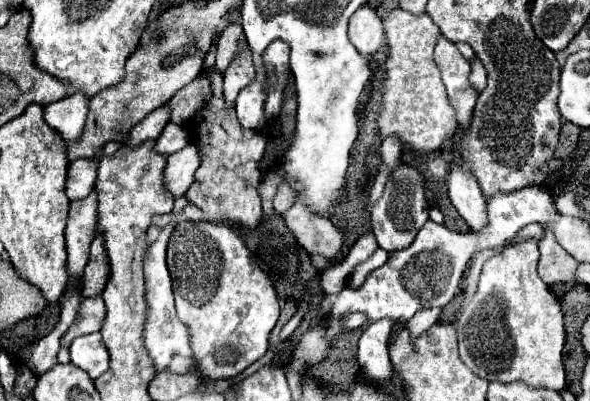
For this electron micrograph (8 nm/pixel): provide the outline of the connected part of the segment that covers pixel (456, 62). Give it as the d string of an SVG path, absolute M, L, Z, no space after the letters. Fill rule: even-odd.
M439 36L435 46L435 62L441 70L443 84L449 94L449 102L455 110L455 118L459 126L465 130L469 126L469 118L475 106L475 100L479 94L471 88L467 74L469 74L469 62L461 56L457 46L447 40L445 36Z

